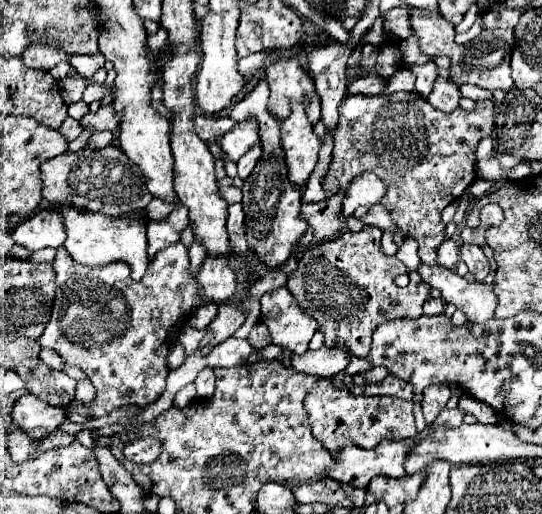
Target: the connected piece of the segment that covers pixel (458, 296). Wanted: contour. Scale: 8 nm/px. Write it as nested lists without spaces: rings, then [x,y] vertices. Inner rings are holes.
[[[419,264],[417,272],[431,288],[439,288],[443,292],[445,302],[451,302],[461,308],[469,316],[469,322],[485,322],[493,318],[497,302],[491,294],[491,286],[467,282],[453,270],[441,266]]]

